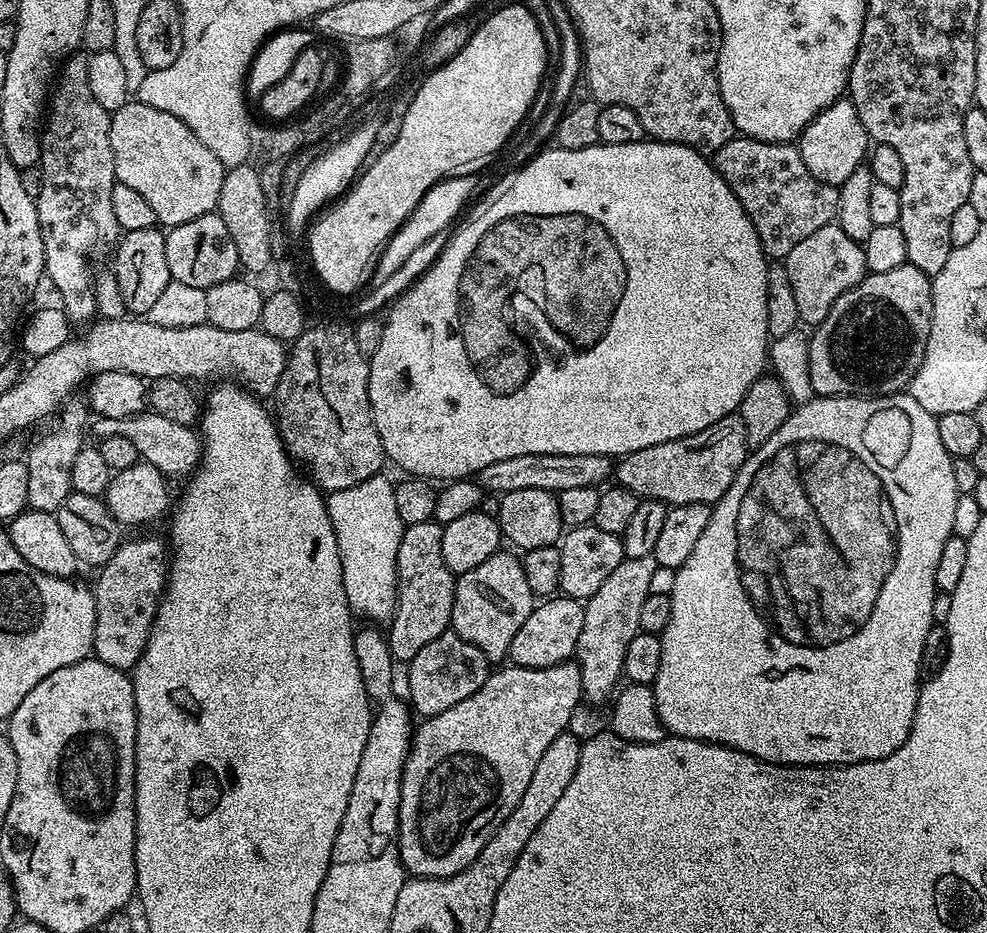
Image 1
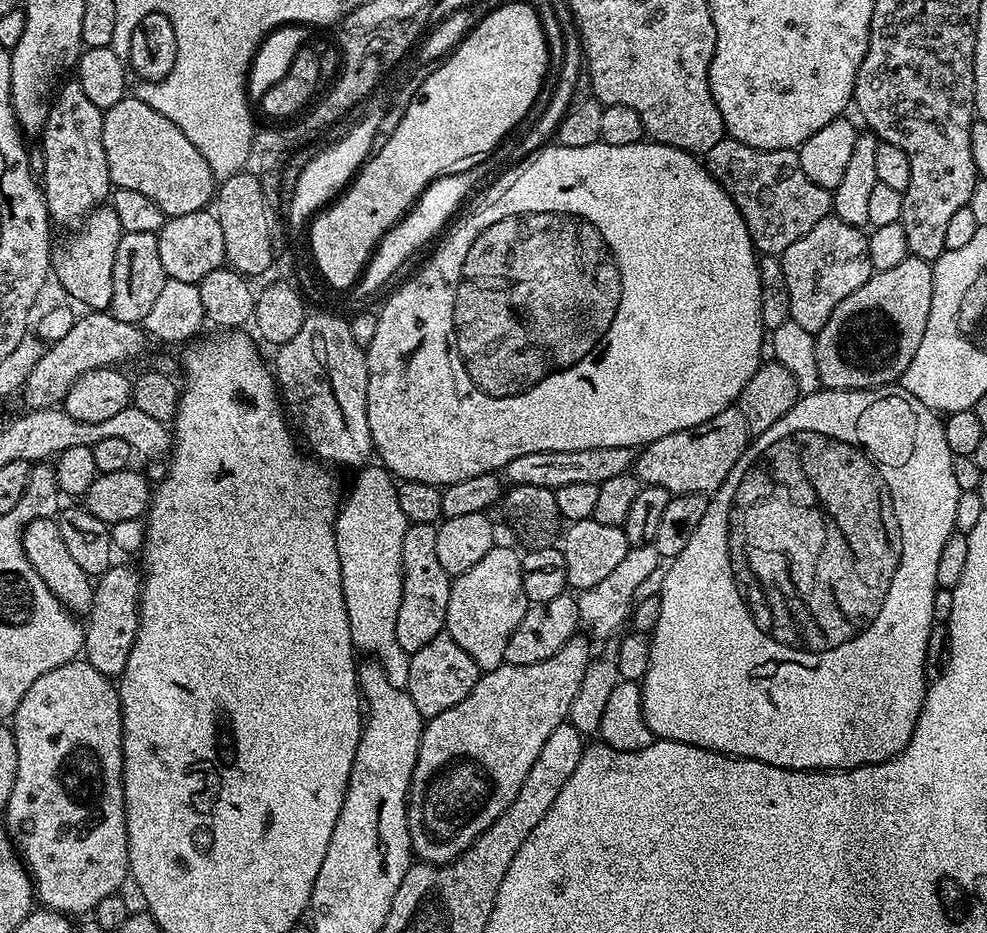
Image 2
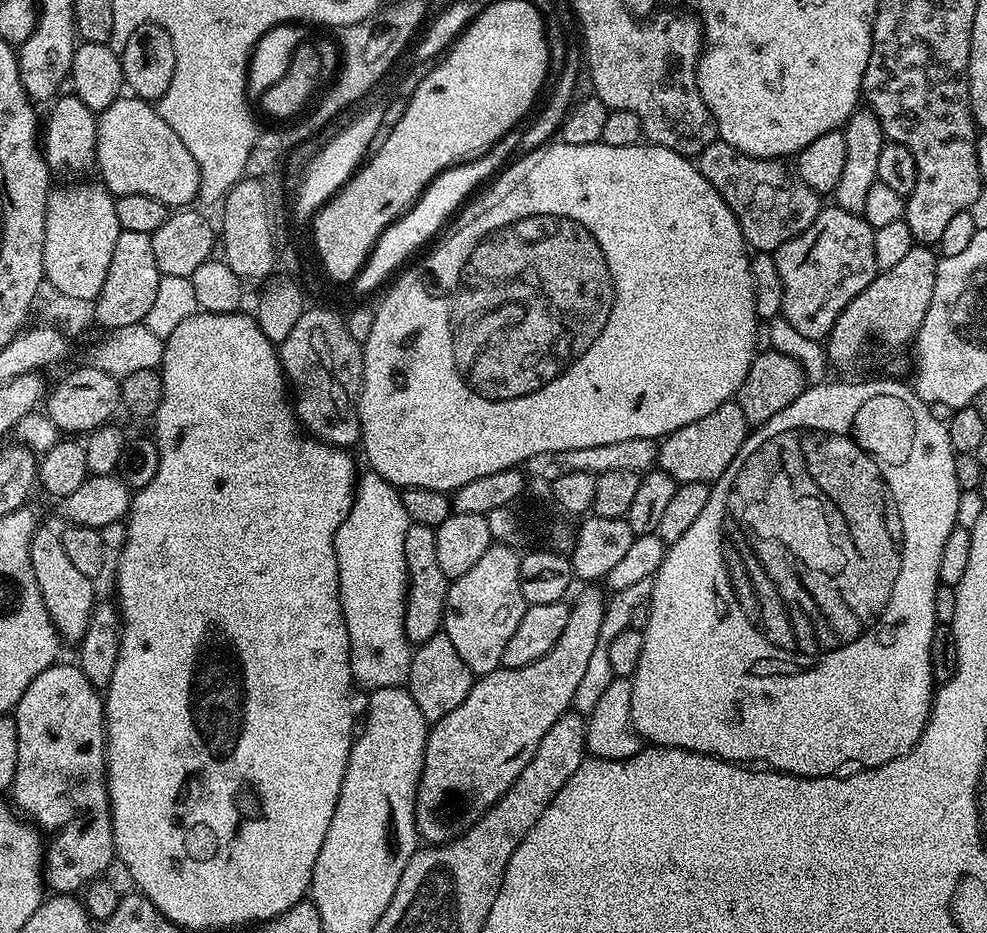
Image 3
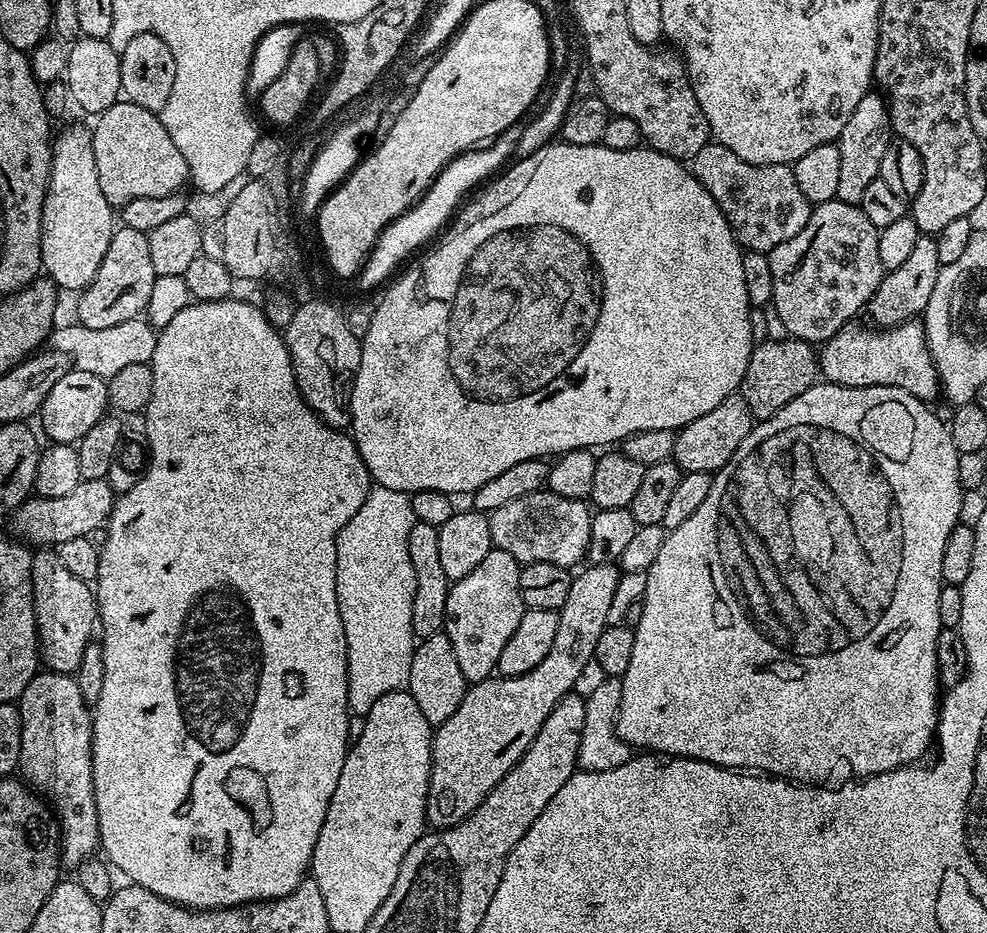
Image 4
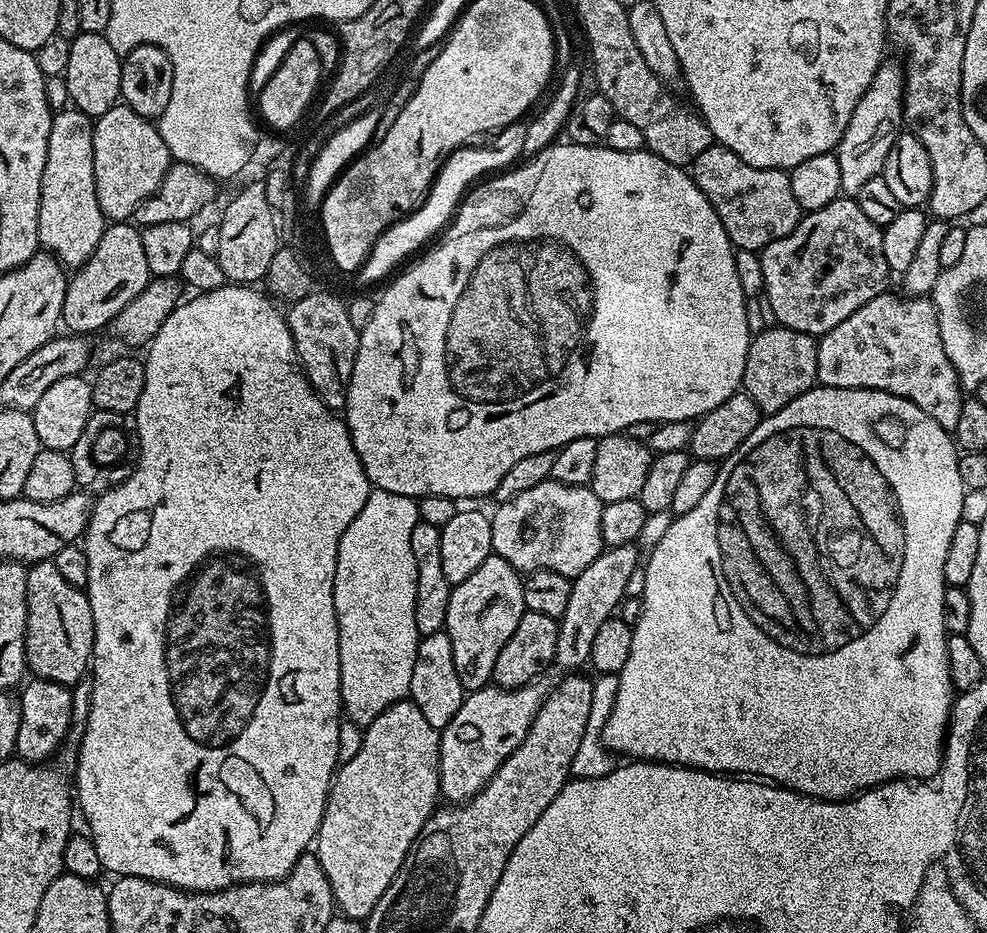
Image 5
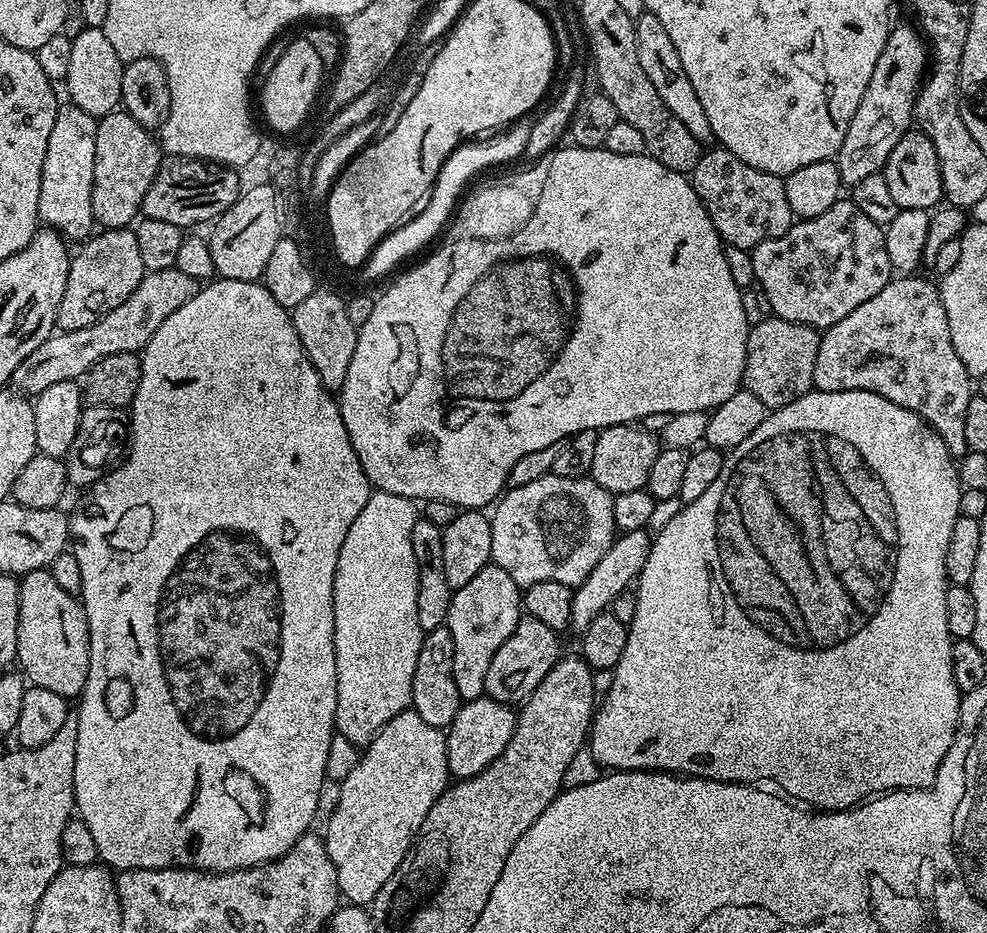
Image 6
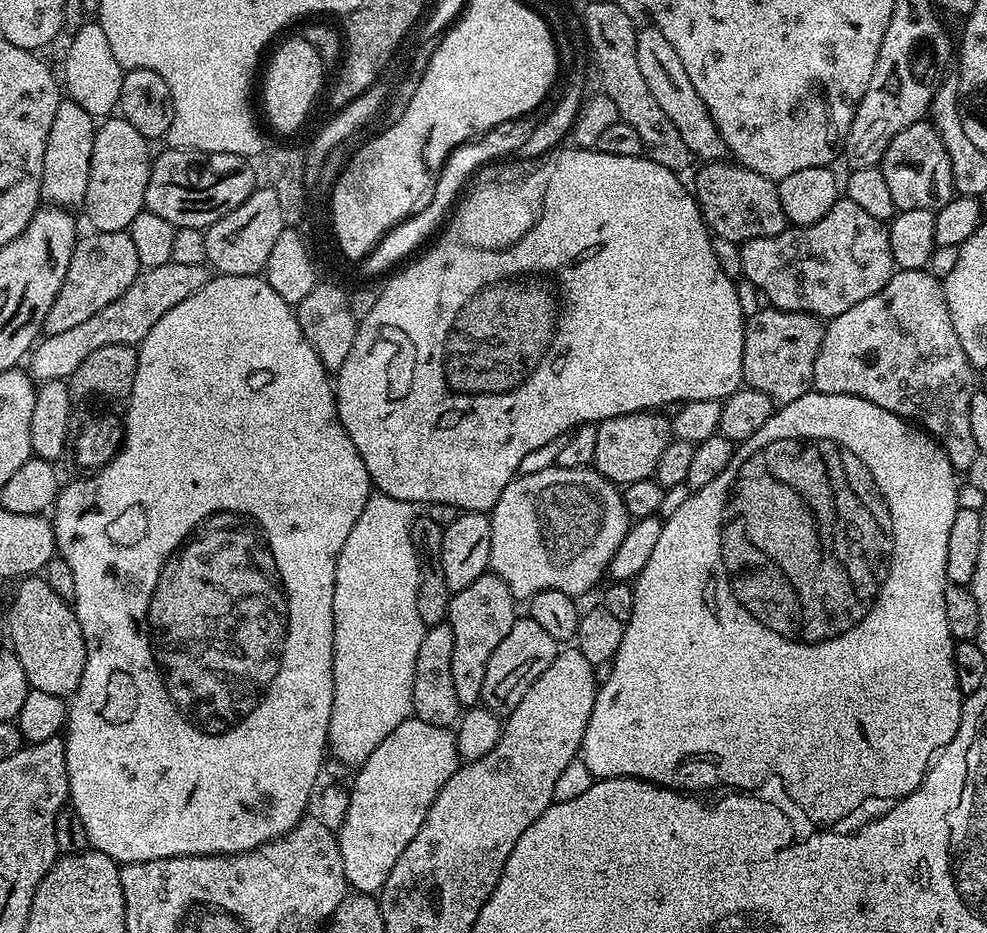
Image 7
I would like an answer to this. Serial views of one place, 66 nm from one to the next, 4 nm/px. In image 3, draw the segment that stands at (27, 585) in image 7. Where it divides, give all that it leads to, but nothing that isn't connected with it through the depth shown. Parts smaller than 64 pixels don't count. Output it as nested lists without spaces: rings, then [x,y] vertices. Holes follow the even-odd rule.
[[[37,527],[30,542],[30,562],[34,566],[34,578],[38,582],[38,590],[42,590],[42,602],[46,602],[46,610],[54,622],[61,641],[79,642],[87,632],[92,609],[98,597],[92,589],[93,581],[90,577],[81,574],[70,563],[70,557],[62,547],[60,532],[57,529],[44,527]]]

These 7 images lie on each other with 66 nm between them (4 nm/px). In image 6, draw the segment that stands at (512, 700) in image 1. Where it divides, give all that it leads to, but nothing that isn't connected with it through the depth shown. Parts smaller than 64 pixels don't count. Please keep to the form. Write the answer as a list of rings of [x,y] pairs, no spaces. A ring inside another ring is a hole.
[[[630,530],[617,535],[612,541],[610,550],[602,554],[598,566],[594,566],[594,570],[590,570],[588,577],[581,584],[576,585],[573,591],[571,631],[576,631],[576,634],[584,633],[600,612],[611,609],[614,598],[618,598],[618,594],[629,591],[635,585],[641,570],[646,566],[652,541],[653,537],[645,530]],[[485,695],[461,703],[454,722],[446,730],[449,773],[456,778],[467,778],[486,770],[486,766],[490,766],[490,762],[494,762],[512,741],[516,718],[517,713],[509,705],[494,702]]]

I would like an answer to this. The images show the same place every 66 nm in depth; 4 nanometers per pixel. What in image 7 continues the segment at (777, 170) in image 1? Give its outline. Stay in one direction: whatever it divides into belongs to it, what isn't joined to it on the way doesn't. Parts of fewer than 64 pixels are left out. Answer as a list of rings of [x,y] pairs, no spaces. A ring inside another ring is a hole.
[[[727,159],[704,162],[699,167],[694,195],[700,205],[700,216],[713,236],[777,236],[789,227],[782,210],[782,198],[778,198],[777,181]]]

